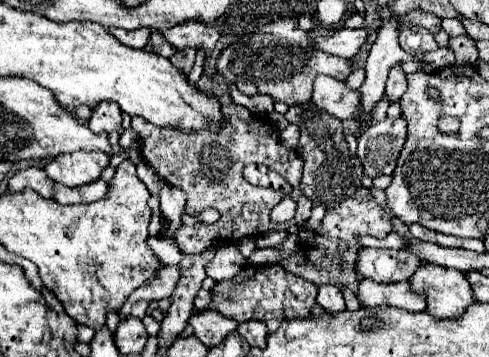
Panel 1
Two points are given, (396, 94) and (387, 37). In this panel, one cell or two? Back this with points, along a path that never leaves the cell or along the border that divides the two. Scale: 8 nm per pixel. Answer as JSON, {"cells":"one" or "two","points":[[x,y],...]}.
{"cells":"two","points":[[385,94],[385,85],[386,80],[388,79],[388,72],[391,71],[391,67],[394,66],[394,64],[402,62]]}

